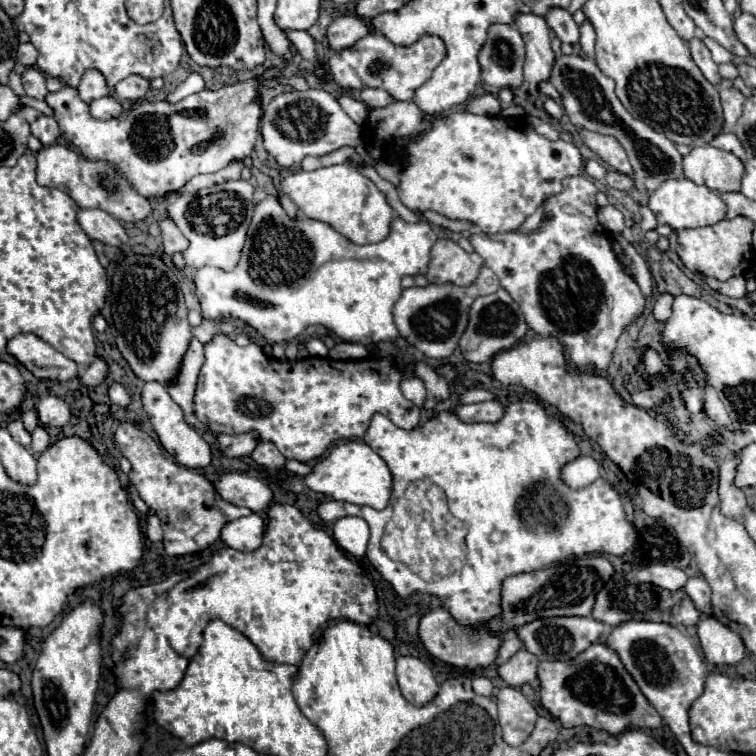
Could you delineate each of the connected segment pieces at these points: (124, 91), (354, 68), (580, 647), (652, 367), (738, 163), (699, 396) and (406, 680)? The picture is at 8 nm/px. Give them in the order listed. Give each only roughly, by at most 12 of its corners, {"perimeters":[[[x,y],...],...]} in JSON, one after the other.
{"perimeters":[[[128,76],[114,86],[116,98],[140,100],[150,82]],[[372,32],[330,56],[344,90],[412,100],[446,56],[438,36],[396,46]],[[580,616],[540,618],[518,630],[538,660],[572,660],[604,624]],[[652,348],[644,352],[640,370],[644,376],[666,372]],[[714,146],[692,148],[684,176],[716,192],[738,192],[744,164]],[[692,386],[680,392],[688,410],[704,410],[704,388]],[[412,656],[396,660],[402,696],[426,706],[438,694],[432,670]]]}

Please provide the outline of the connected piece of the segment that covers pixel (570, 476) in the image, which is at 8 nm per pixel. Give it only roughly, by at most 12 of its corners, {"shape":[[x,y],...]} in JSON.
{"shape":[[580,456],[560,470],[574,490],[598,480],[600,464]]}

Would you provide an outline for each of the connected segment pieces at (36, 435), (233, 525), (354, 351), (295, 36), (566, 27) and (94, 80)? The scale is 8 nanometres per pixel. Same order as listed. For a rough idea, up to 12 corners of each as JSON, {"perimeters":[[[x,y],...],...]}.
{"perimeters":[[[38,426],[32,432],[32,452],[50,446],[48,432]],[[250,514],[222,528],[222,542],[252,552],[262,544],[264,520]],[[340,342],[330,350],[334,360],[366,360],[362,344]],[[284,30],[292,48],[304,58],[316,60],[316,46],[308,32]],[[550,8],[544,20],[562,42],[578,42],[578,24],[564,8]],[[86,70],[78,94],[84,102],[110,96],[106,78]]]}

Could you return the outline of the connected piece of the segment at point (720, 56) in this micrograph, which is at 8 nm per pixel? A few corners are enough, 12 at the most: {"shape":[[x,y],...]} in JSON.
{"shape":[[702,40],[712,52],[716,64],[730,62],[732,54],[726,48],[720,48],[714,40]]}

